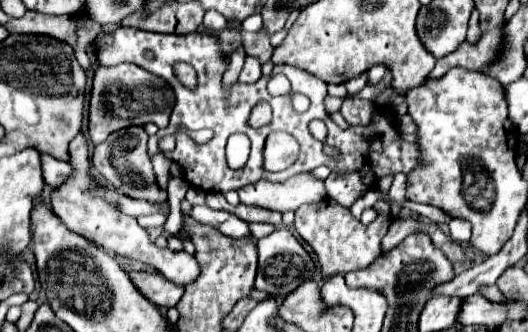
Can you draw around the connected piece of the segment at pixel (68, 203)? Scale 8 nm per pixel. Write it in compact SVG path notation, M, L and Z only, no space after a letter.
M83 134L73 138L73 142L69 144L69 156L71 158L67 162L71 164L75 174L71 174L59 188L53 190L51 208L71 232L85 236L87 240L91 240L99 248L107 250L109 254L133 258L137 262L147 264L155 272L163 274L167 280L179 284L179 286L187 286L189 282L193 282L195 276L199 276L199 264L195 262L195 258L191 254L187 254L185 250L173 252L169 248L157 248L153 244L153 240L149 238L149 232L145 228L141 228L135 218L125 216L115 204L111 204L111 202L107 202L95 194L99 188L99 182L89 174L89 170L91 170L89 142Z

